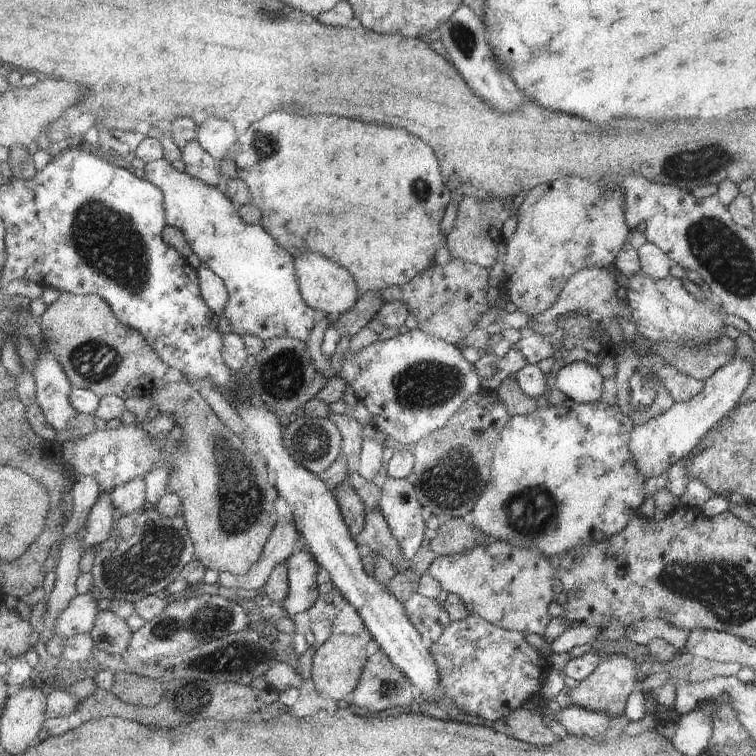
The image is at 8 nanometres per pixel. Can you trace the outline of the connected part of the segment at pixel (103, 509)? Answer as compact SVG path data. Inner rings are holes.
M100 493L95 504L92 506L92 510L85 523L84 541L86 542L86 548L91 546L98 547L100 542L109 540L109 535L112 534L111 530L114 528L115 519L117 518L117 512L112 498L109 493Z

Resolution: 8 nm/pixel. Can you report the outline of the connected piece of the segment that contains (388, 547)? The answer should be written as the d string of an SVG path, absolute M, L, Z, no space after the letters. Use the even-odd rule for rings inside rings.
M368 510L366 515L366 525L363 532L354 537L359 545L369 547L377 554L387 557L395 566L399 568L404 556L401 545L392 533L387 521L379 510Z

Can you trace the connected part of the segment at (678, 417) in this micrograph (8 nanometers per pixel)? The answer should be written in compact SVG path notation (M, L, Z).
M739 357L731 358L704 380L703 388L692 399L674 403L663 414L642 423L635 423L631 431L630 449L637 471L648 479L687 457L704 434L735 406L749 382L751 365L751 361Z

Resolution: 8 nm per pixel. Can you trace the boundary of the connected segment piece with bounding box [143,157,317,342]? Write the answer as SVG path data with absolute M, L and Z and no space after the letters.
M161 160L149 163L144 168L145 178L164 192L166 220L172 227L180 228L198 258L218 274L226 284L230 301L223 316L230 320L238 335L252 334L264 341L275 337L291 337L306 342L317 324L317 312L300 291L300 280L296 270L295 258L259 224L248 225L242 220L240 212L232 200L222 194L216 186L190 175L180 164Z

